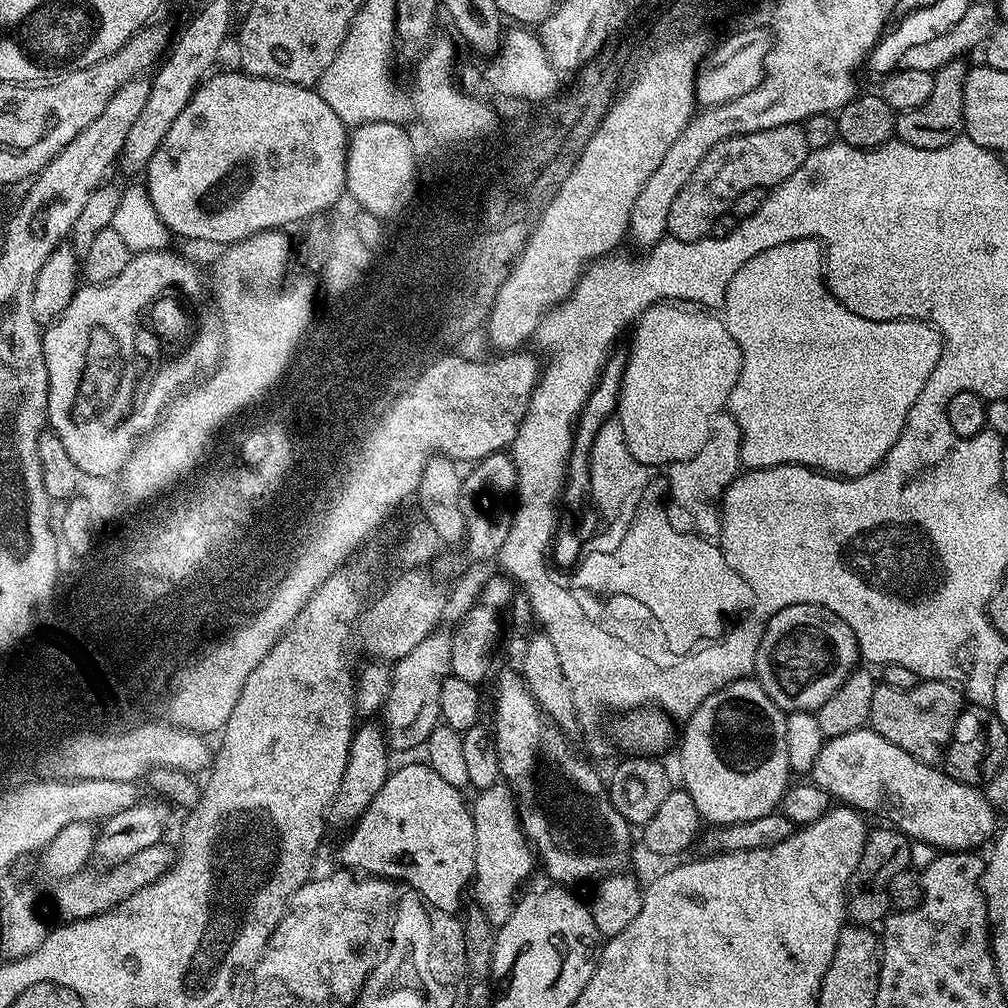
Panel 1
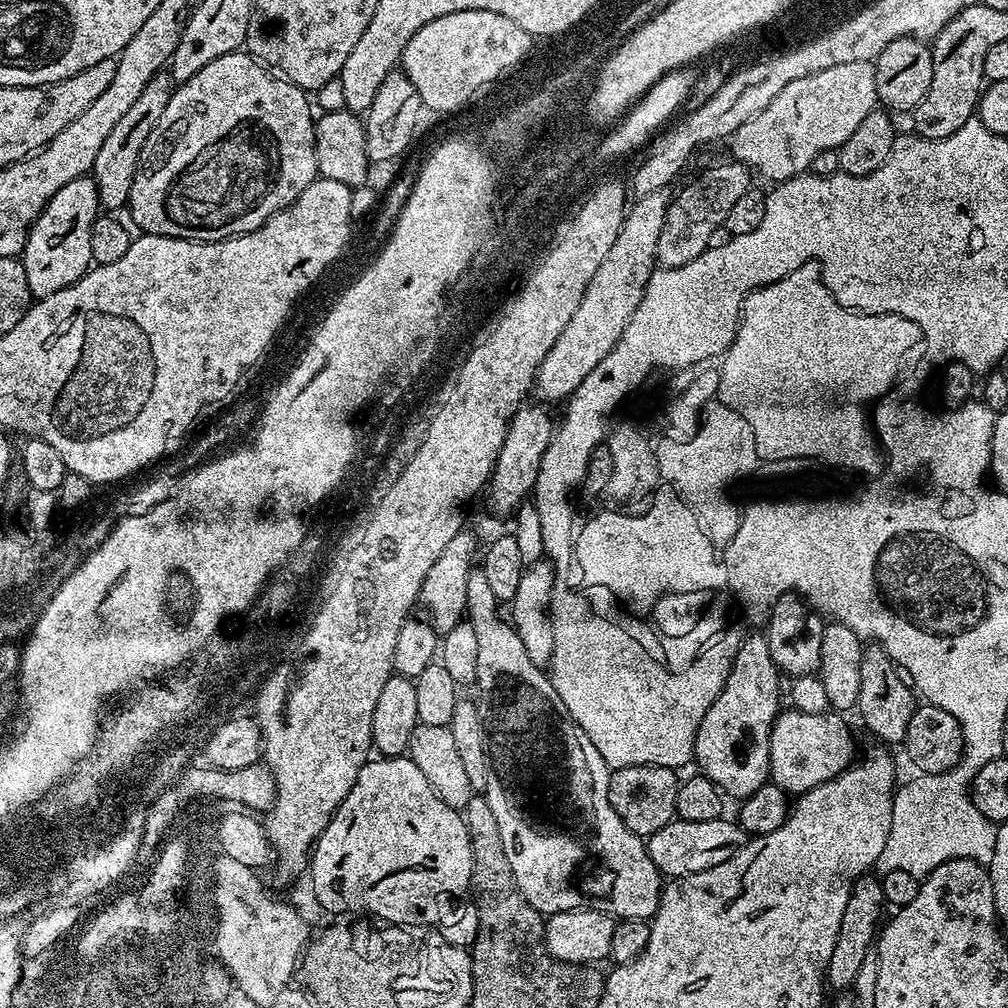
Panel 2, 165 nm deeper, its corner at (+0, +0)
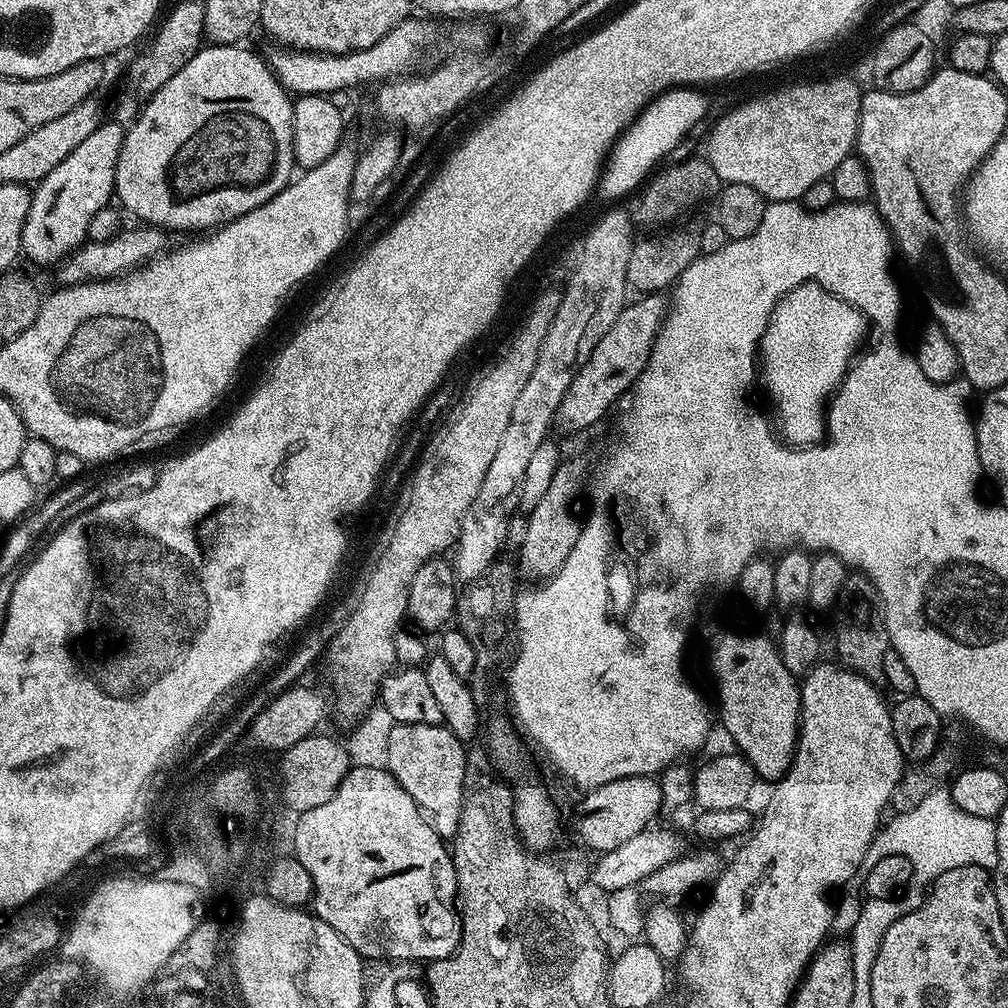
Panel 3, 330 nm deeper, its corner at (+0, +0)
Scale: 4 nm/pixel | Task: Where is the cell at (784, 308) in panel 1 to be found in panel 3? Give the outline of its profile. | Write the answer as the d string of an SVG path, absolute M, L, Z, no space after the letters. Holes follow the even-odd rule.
M800 284L778 301L758 345L758 364L762 369L762 384L764 380L764 388L776 411L775 427L778 432L780 427L779 435L789 445L815 446L825 439L826 409L861 351L867 332L869 335L870 324L863 314L842 298L830 294L821 284Z

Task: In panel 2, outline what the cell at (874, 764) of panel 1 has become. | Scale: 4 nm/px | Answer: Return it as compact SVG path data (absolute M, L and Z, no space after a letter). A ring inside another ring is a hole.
M781 711L772 724L770 734L770 762L768 775L771 783L789 794L799 794L830 782L853 763L852 732L836 714L823 712Z

